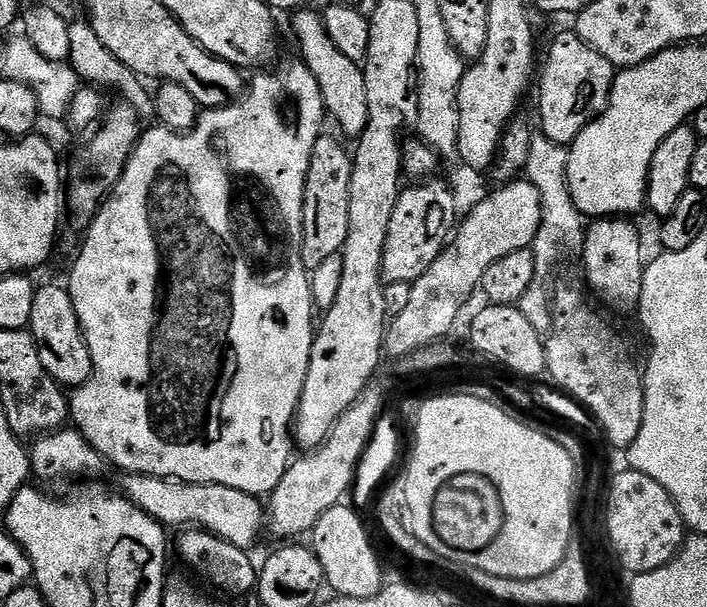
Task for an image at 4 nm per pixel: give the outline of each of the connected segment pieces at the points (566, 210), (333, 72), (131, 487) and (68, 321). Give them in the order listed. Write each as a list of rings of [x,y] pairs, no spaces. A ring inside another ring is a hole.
[[[542,134],[532,137],[530,146],[530,158],[526,158],[526,166],[523,175],[538,190],[542,200],[542,222],[538,234],[532,243],[532,253],[536,259],[536,280],[522,294],[519,302],[519,309],[530,321],[530,326],[538,330],[541,334],[552,331],[552,309],[550,307],[550,288],[544,280],[552,276],[552,268],[556,268],[567,256],[583,253],[584,234],[586,231],[586,218],[574,206],[572,195],[568,189],[568,154],[569,149],[562,144],[555,144],[553,140],[548,140]]]
[[[300,10],[295,13],[292,28],[296,31],[296,40],[300,43],[302,63],[314,74],[318,82],[318,90],[322,90],[322,102],[325,113],[351,138],[364,135],[368,121],[368,103],[366,102],[366,78],[363,67],[351,61],[335,46],[327,33],[324,17],[319,11]]]
[[[128,474],[123,479],[123,495],[169,529],[180,530],[185,526],[195,526],[197,529],[211,532],[219,540],[225,540],[245,550],[252,550],[260,531],[265,531],[265,505],[257,497],[242,490],[217,484],[184,484],[180,480],[163,480],[153,476]]]
[[[42,283],[37,287],[28,328],[38,346],[38,358],[42,358],[42,366],[46,366],[50,378],[68,390],[75,390],[87,382],[92,373],[92,359],[67,287]]]

